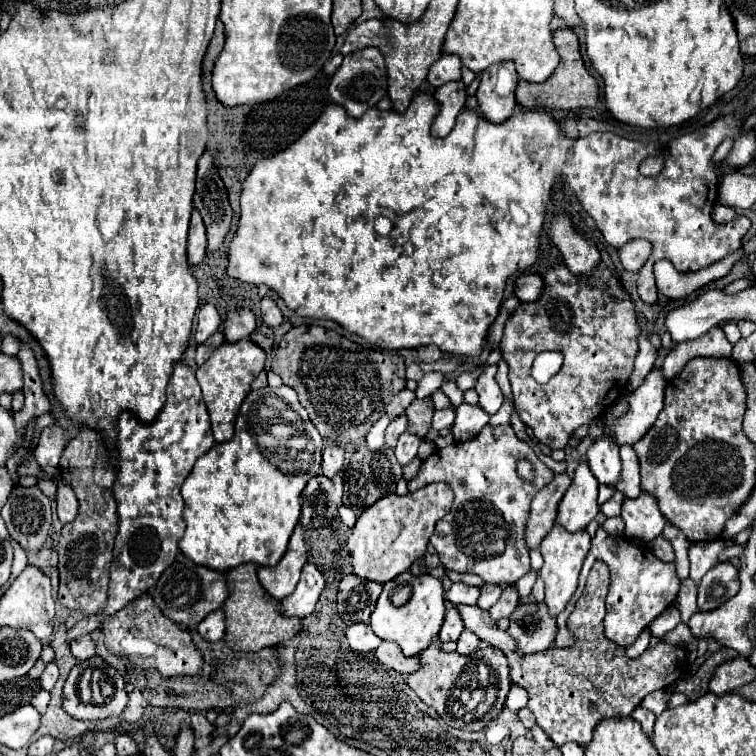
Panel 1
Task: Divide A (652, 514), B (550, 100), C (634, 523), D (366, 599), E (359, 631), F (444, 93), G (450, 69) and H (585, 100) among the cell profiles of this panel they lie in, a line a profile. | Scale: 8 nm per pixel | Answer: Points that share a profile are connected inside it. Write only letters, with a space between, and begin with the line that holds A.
A C
B H
D
E
F
G

